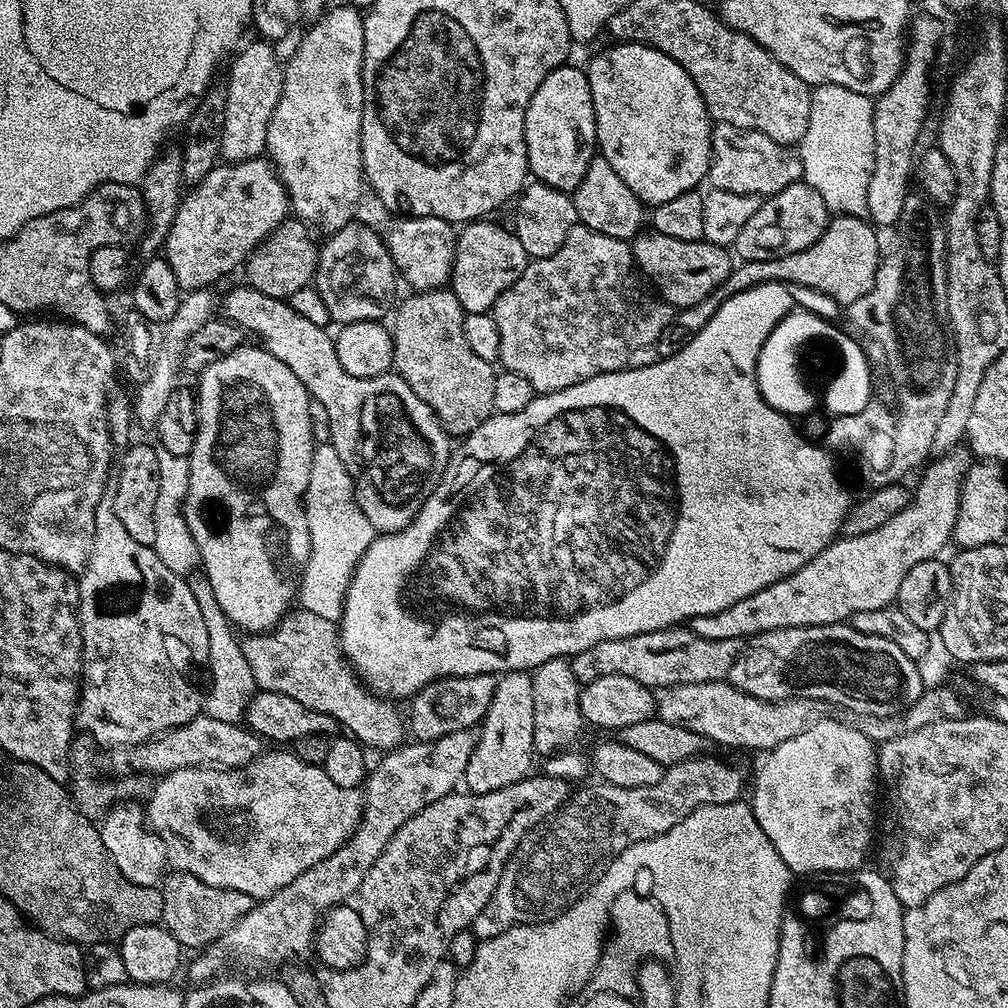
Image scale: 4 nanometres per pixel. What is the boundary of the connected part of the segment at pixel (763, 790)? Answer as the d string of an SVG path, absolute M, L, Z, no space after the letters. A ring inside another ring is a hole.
M824 717L821 720L816 720L811 726L800 734L796 734L794 738L790 738L787 742L782 742L778 747L771 749L765 756L764 762L761 764L754 778L754 792L750 797L752 805L752 813L758 820L758 824L762 827L763 833L766 834L774 848L778 850L779 857L786 862L789 869L793 873L800 872L810 876L822 872L851 872L857 871L871 846L873 849L876 838L876 829L874 830L874 822L878 820L878 814L874 812L874 796L878 794L878 752L875 743L868 739L866 735L856 729L851 723L844 723L836 720L835 717Z

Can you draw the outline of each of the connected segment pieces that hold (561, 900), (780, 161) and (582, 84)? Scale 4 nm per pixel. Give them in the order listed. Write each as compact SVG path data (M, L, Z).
M708 755L692 756L677 764L667 765L662 778L654 782L654 786L623 788L595 782L596 784L582 789L581 792L573 791L568 801L554 815L548 817L546 823L530 829L521 838L519 846L513 850L512 856L504 864L502 874L498 878L498 886L494 886L494 894L490 902L486 902L482 914L474 918L470 929L472 935L477 941L489 940L519 924L539 924L542 920L552 920L566 911L595 884L614 856L625 852L638 842L649 840L658 834L666 834L670 826L678 826L678 822L694 814L696 808L741 799L745 795L743 770L736 764L727 764L716 756Z
M713 123L712 161L708 167L707 183L718 190L730 190L730 194L746 194L767 198L786 190L803 177L799 151L787 144L774 142L766 134L735 128L732 124Z
M572 67L555 68L542 78L542 86L538 86L534 98L530 98L524 131L529 173L539 183L569 194L586 178L586 170L598 152L594 98L590 94L588 73L583 67Z

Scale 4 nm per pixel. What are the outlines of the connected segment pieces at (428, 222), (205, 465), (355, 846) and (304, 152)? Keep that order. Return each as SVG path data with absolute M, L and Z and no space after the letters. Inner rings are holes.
M406 216L397 219L397 224L389 232L386 232L386 243L392 261L396 264L396 270L401 281L409 284L409 289L418 292L429 292L435 288L445 287L452 279L452 263L456 257L457 229L442 218L433 216Z
M241 346L235 348L230 354L210 362L205 368L200 369L198 379L200 385L195 385L196 394L196 437L194 446L186 459L190 466L190 486L184 499L184 517L186 526L190 526L190 534L194 534L194 542L198 542L198 554L202 571L214 590L214 597L218 600L218 606L228 616L231 625L237 629L245 628L245 633L269 631L288 615L298 596L300 575L304 573L304 567L310 554L310 530L304 513L304 495L306 486L310 482L310 462L312 461L312 449L314 441L310 430L310 410L308 402L310 394L306 386L302 386L300 379L274 354L270 354L267 348L256 346L248 348Z
M467 728L454 730L454 734L446 734L446 738L405 742L399 748L385 751L377 764L375 761L362 785L364 813L356 833L341 848L334 850L330 858L298 874L290 886L282 886L282 890L274 895L253 903L251 910L232 927L232 931L219 936L197 955L201 956L188 968L188 976L193 980L191 983L200 986L211 981L217 975L215 972L227 962L228 952L256 968L276 969L299 961L296 959L307 952L309 955L324 913L337 904L351 901L359 893L362 878L370 874L370 866L378 862L378 854L382 854L393 834L410 822L418 810L457 791L464 779L466 762L470 762L470 754L474 754L477 739L477 733Z
M344 2L341 8L329 7L319 20L311 25L312 29L300 40L296 53L289 58L288 64L283 65L284 81L282 82L282 94L278 98L278 106L274 106L274 114L270 118L270 126L266 130L266 156L276 175L288 189L288 203L291 211L299 219L311 222L324 234L331 234L342 230L342 226L353 223L356 207L360 204L360 191L365 191L364 163L362 162L362 142L360 131L362 130L362 110L364 109L364 87L362 86L362 62L364 61L364 18L361 9L353 8L348 2Z

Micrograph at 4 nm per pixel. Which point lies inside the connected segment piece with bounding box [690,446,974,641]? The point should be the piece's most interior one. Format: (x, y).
(863, 572)

